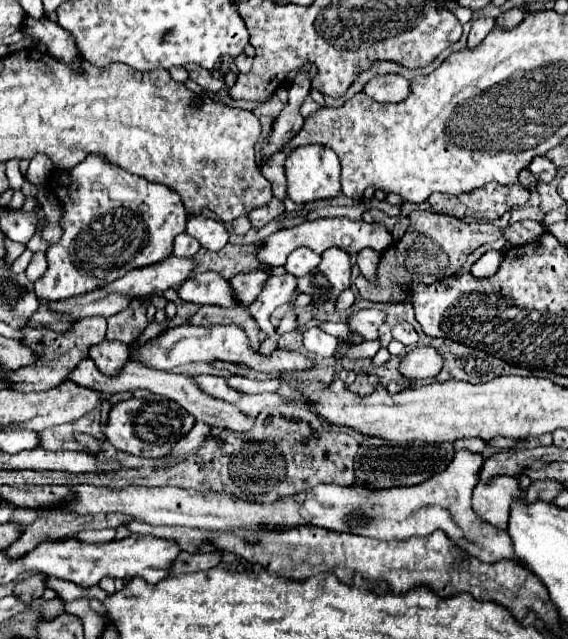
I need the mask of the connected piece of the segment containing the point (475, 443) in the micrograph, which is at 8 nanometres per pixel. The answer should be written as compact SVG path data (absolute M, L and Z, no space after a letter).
M465 438L455 441L454 449L455 451L459 451L460 449L468 449L473 453L479 453L484 450L486 445L486 442L481 438Z

